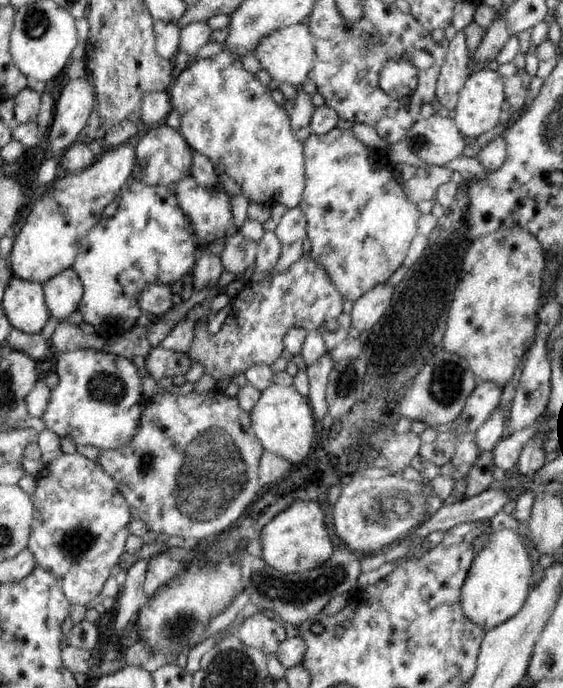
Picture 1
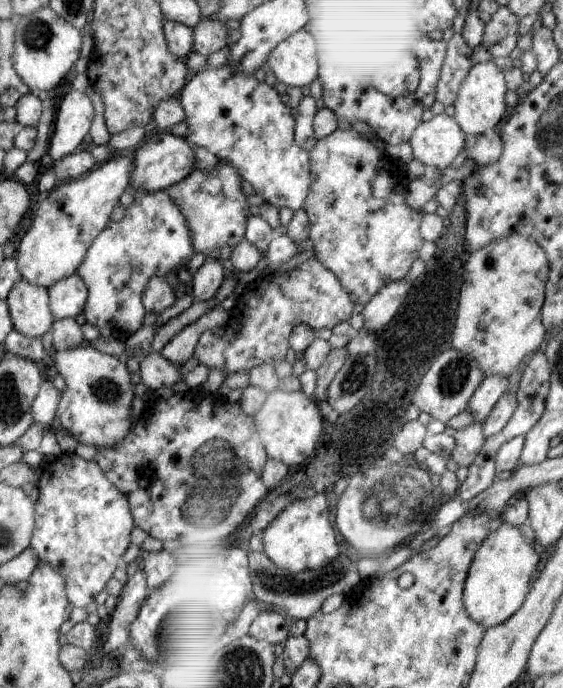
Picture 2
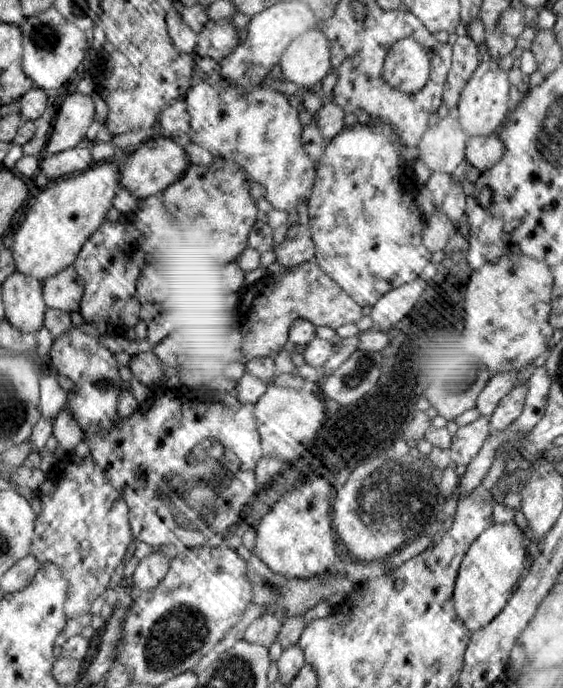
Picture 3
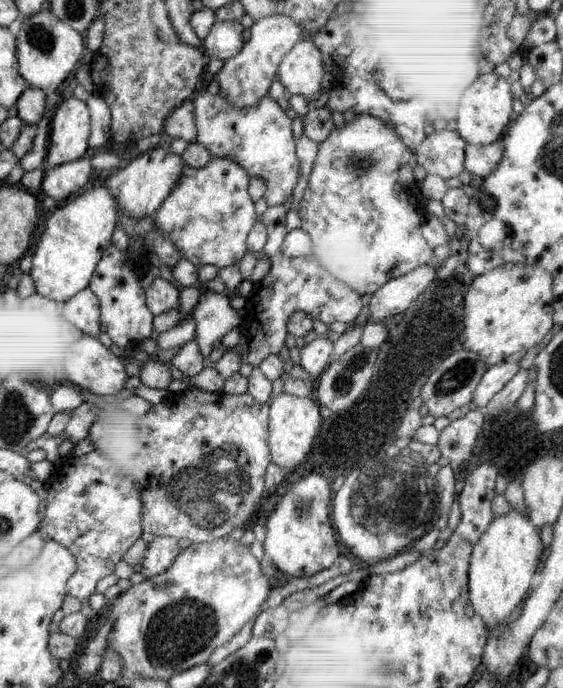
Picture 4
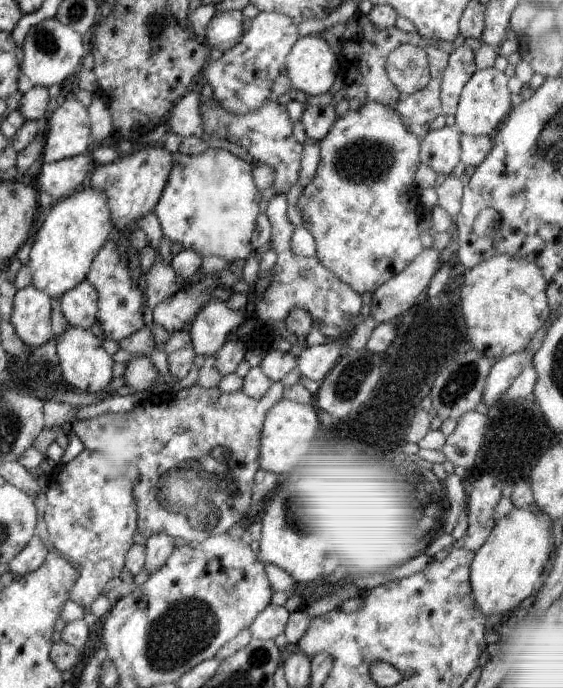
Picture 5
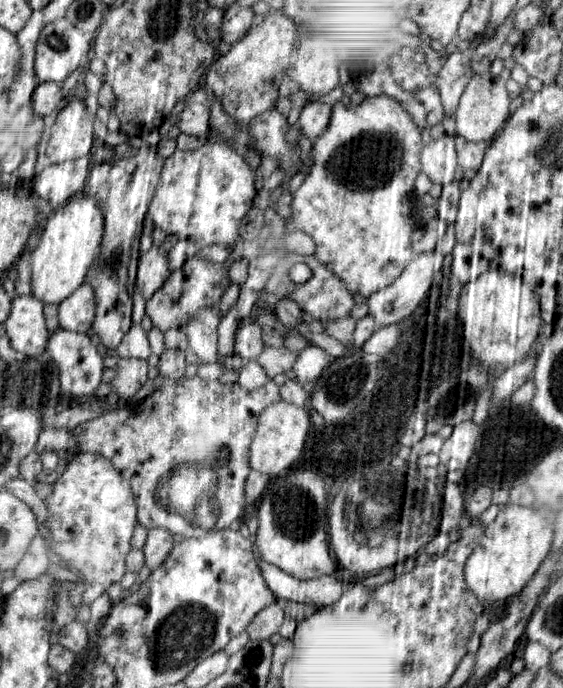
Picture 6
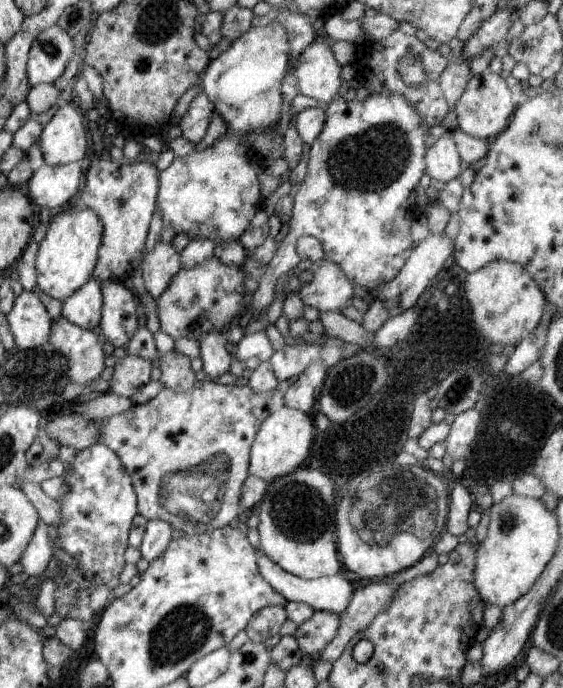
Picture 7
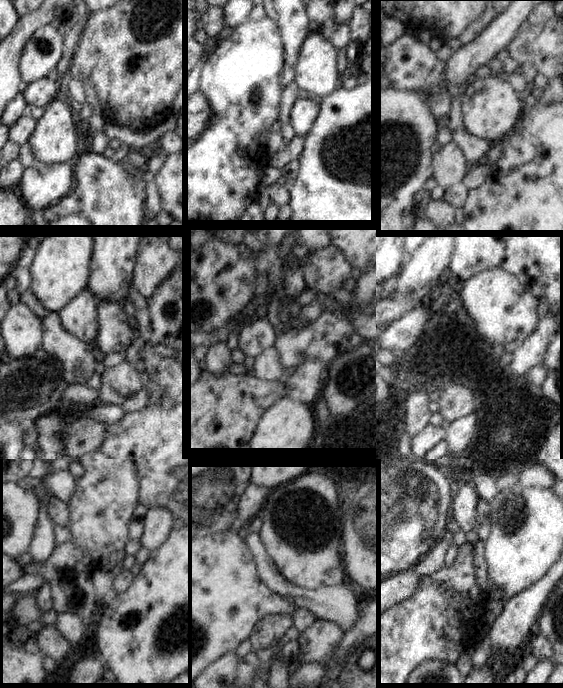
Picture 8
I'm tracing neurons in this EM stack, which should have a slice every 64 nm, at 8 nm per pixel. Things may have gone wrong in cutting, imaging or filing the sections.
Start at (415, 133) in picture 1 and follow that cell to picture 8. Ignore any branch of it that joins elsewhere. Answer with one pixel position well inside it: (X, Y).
(449, 165)

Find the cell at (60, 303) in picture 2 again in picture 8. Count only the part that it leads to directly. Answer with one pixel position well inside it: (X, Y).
(79, 316)

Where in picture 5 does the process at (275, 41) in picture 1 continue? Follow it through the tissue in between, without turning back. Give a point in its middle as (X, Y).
(309, 64)

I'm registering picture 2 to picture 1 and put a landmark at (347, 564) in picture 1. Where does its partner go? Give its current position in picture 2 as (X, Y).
(349, 559)

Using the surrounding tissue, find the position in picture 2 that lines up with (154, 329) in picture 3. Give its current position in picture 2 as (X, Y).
(161, 334)

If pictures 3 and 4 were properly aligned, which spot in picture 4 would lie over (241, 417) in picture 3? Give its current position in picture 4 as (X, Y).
(255, 420)

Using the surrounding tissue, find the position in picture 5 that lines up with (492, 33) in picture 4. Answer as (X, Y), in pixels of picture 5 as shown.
(492, 25)

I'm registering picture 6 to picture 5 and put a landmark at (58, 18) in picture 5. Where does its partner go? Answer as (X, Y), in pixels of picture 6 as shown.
(67, 14)

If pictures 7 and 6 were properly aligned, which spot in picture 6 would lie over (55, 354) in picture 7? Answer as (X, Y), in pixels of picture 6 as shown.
(50, 362)

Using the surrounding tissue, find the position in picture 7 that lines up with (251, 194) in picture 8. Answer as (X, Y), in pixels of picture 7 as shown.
(256, 204)

